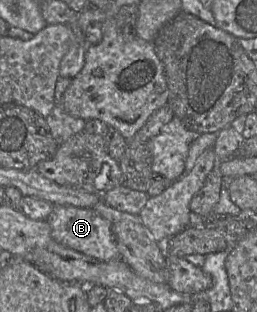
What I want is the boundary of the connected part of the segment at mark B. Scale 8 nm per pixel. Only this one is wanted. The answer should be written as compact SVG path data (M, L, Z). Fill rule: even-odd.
M54 205L51 214L46 220L51 227L51 236L56 242L98 261L107 262L121 259L110 222L92 208Z

